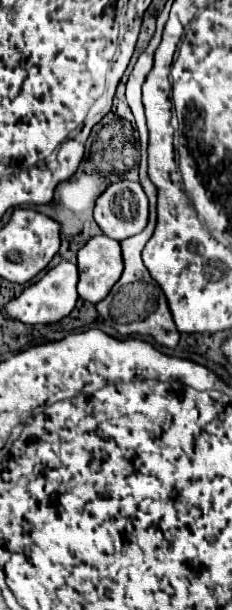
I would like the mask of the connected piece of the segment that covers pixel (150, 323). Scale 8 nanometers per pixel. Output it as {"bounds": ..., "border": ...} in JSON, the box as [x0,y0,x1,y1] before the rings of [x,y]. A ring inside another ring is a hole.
{"bounds":[97,208,179,348],"border":[[[155,208],[151,212],[149,224],[143,232],[135,234],[133,238],[127,238],[121,242],[123,248],[123,262],[125,262],[125,270],[123,276],[119,278],[119,282],[111,288],[109,296],[97,304],[99,314],[105,318],[105,322],[117,322],[119,328],[125,328],[131,336],[141,336],[141,338],[149,338],[155,340],[163,346],[175,348],[179,342],[179,330],[175,328],[167,298],[163,296],[163,290],[159,288],[159,284],[151,278],[149,270],[145,268],[143,260],[141,260],[141,250],[145,248],[147,240],[151,238],[155,228]]]}

